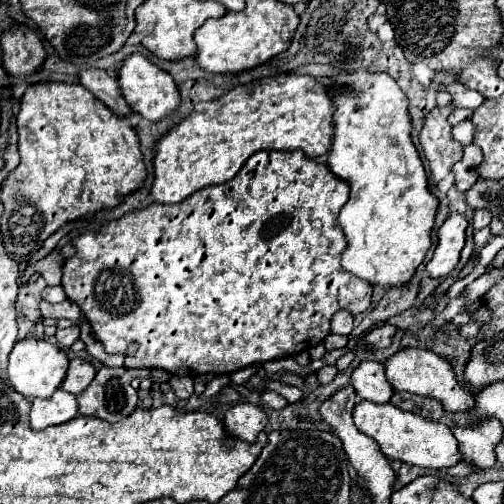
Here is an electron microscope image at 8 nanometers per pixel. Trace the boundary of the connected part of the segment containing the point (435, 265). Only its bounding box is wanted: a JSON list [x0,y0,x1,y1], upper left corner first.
[426,213,468,279]

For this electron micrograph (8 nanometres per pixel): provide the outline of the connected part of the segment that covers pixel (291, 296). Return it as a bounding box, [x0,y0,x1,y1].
[62,151,372,375]

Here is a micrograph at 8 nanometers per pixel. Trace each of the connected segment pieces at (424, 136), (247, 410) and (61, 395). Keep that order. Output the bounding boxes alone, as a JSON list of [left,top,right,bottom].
[[420,105,462,183],[222,403,268,443],[30,389,78,429]]

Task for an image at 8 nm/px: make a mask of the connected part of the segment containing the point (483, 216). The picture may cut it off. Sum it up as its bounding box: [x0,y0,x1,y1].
[472,209,492,231]

